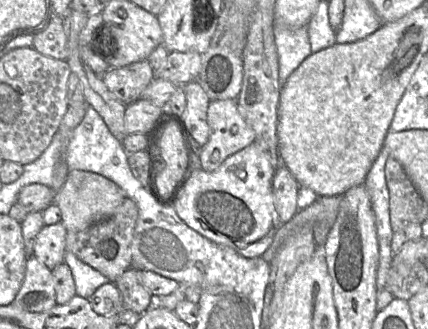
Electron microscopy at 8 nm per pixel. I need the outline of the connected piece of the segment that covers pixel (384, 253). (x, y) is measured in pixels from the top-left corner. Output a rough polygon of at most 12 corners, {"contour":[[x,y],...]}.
{"contour":[[383,145],[364,181],[379,245],[377,291],[384,289],[393,257],[388,156]]}

